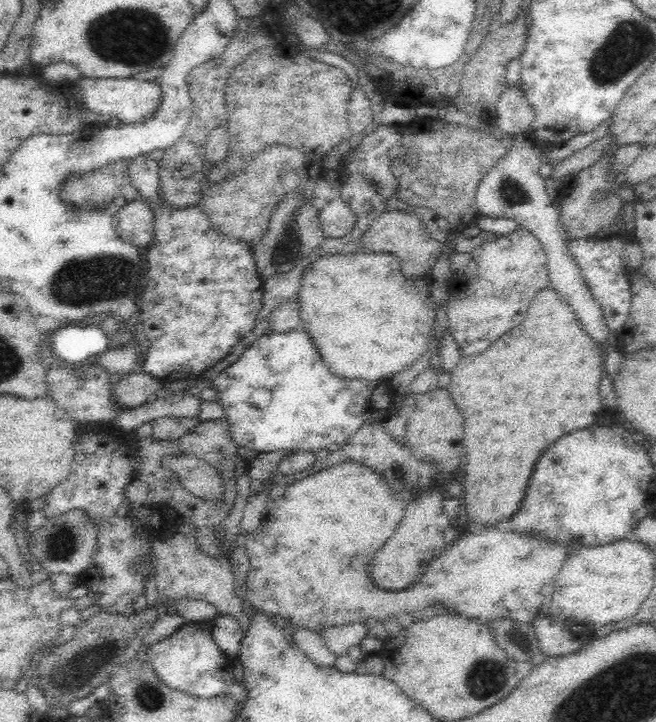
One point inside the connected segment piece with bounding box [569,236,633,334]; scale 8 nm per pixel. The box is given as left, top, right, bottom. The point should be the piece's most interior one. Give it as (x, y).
(600, 260)

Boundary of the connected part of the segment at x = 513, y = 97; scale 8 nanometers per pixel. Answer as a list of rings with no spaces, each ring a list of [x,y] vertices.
[[[508,84],[497,102],[496,116],[492,119],[500,132],[511,136],[529,133],[535,117],[535,110],[529,105],[524,91]]]

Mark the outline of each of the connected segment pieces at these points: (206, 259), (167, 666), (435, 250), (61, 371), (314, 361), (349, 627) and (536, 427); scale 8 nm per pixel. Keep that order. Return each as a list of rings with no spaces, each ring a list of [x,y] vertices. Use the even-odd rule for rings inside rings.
[[[148,155],[130,159],[129,177],[139,196],[156,200],[153,239],[146,250],[148,270],[144,274],[144,288],[140,292],[140,335],[144,342],[141,364],[137,371],[150,374],[171,383],[188,378],[198,378],[208,368],[229,354],[244,337],[256,330],[256,321],[263,308],[263,283],[254,264],[252,246],[244,241],[224,237],[212,229],[207,214],[199,205],[174,209],[158,197],[159,166]]]
[[[186,622],[174,634],[153,644],[146,652],[146,659],[152,667],[152,673],[170,689],[204,699],[230,695],[242,705],[249,701],[245,686],[234,678],[232,659],[220,650],[213,639],[210,622]]]
[[[397,209],[384,211],[376,217],[358,243],[359,248],[364,248],[366,252],[386,252],[397,256],[404,276],[431,275],[442,248],[440,241],[430,237],[426,226],[417,215]]]
[[[81,364],[84,378],[76,378],[74,370],[70,368],[50,368],[48,370],[48,395],[50,395],[58,406],[63,407],[68,416],[74,422],[81,424],[92,424],[92,422],[112,422],[118,413],[121,413],[121,407],[117,406],[112,393],[111,381],[108,380],[110,374],[96,366],[84,366]]]
[[[301,328],[276,333],[268,330],[239,356],[236,362],[215,374],[209,385],[219,392],[220,405],[230,423],[232,440],[256,453],[274,451],[310,451],[325,449],[329,454],[341,450],[359,428],[365,424],[381,423],[391,414],[395,396],[384,382],[350,380],[334,376],[322,362],[322,356],[310,335]]]
[[[374,619],[366,623],[352,623],[342,626],[324,627],[319,635],[324,639],[330,652],[335,655],[347,653],[349,648],[359,646],[360,641],[368,634],[369,628],[374,625]]]
[[[550,287],[542,289],[534,300],[532,300],[532,306],[528,308],[524,324],[516,326],[504,338],[500,338],[502,346],[498,346],[498,342],[496,342],[484,354],[462,358],[450,374],[450,382],[447,388],[448,393],[450,393],[450,397],[452,397],[457,410],[460,410],[464,414],[464,418],[466,418],[466,428],[464,428],[464,448],[466,448],[466,466],[464,466],[466,470],[464,470],[464,474],[466,474],[466,478],[464,478],[464,504],[462,506],[463,518],[466,519],[466,516],[468,516],[468,520],[470,520],[473,528],[491,528],[494,524],[507,520],[512,514],[516,514],[516,510],[520,508],[520,502],[522,502],[522,498],[526,494],[526,486],[528,486],[528,480],[532,476],[536,458],[552,442],[556,442],[556,438],[572,432],[572,430],[586,428],[586,426],[594,424],[594,420],[597,417],[596,414],[600,412],[598,384],[600,384],[600,378],[602,378],[602,360],[600,360],[598,348],[592,342],[592,338],[584,331],[582,323],[576,318],[576,313],[571,309],[571,306],[566,304],[559,294],[557,290]]]

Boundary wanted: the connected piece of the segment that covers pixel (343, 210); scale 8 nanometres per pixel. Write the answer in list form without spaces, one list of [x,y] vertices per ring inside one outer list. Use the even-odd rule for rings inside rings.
[[[336,198],[319,210],[318,226],[325,238],[337,239],[348,234],[356,223],[356,215],[350,210],[350,205]]]

